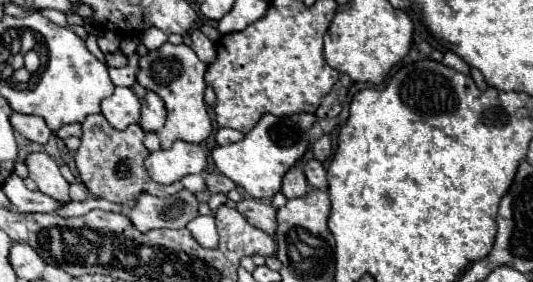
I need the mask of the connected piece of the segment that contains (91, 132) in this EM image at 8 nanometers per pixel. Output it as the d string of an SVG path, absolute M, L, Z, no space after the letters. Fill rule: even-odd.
M89 115L85 123L81 125L81 145L75 153L75 165L79 171L81 181L85 187L101 199L107 199L111 203L123 205L123 211L131 211L135 207L139 193L151 193L157 197L171 197L177 191L183 189L183 185L171 183L171 185L159 185L155 183L149 173L145 171L145 155L149 155L149 149L143 145L143 129L139 125L129 125L123 131L117 131L109 125L109 121L103 115Z

